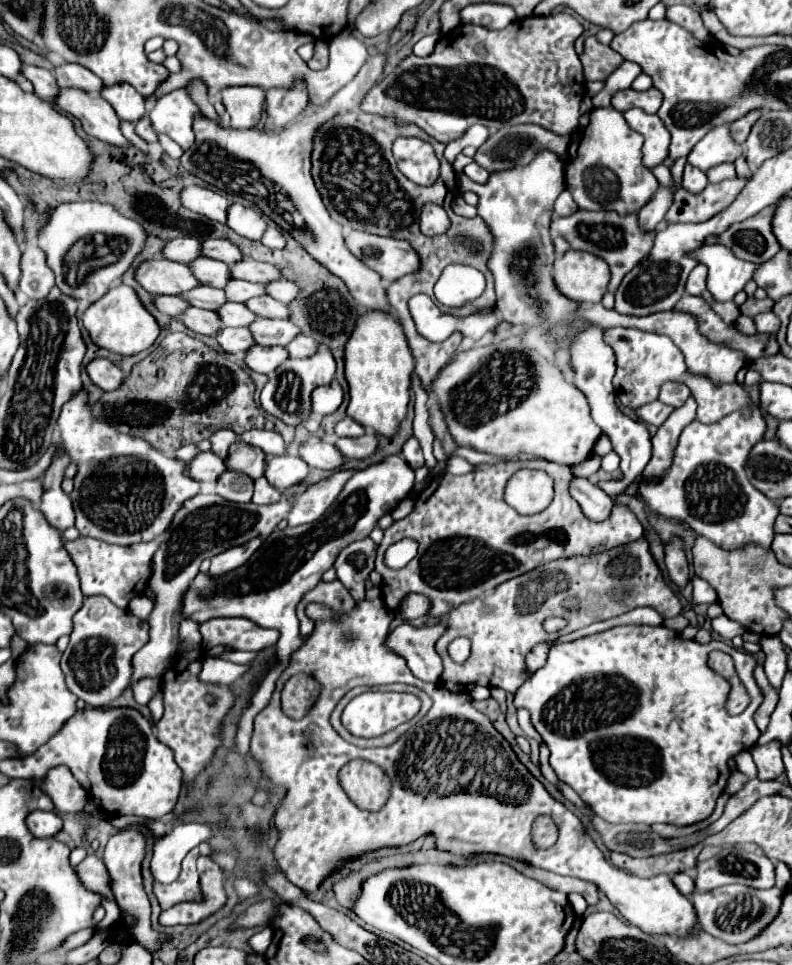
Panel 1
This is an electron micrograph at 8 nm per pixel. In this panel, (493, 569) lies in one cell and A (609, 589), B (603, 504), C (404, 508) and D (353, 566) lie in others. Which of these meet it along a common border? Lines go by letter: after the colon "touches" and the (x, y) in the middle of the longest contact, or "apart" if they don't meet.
A: touches (569, 556)
B: touches (581, 507)
C: touches (410, 513)
D: touches (376, 556)

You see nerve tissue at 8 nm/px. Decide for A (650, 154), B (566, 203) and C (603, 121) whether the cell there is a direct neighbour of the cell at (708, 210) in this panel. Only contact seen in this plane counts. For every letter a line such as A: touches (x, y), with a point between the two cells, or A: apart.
A: apart
B: apart
C: apart

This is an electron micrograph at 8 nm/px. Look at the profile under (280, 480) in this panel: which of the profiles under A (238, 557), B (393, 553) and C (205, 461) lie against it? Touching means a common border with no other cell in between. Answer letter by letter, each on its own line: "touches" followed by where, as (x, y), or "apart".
A: apart
B: apart
C: apart

